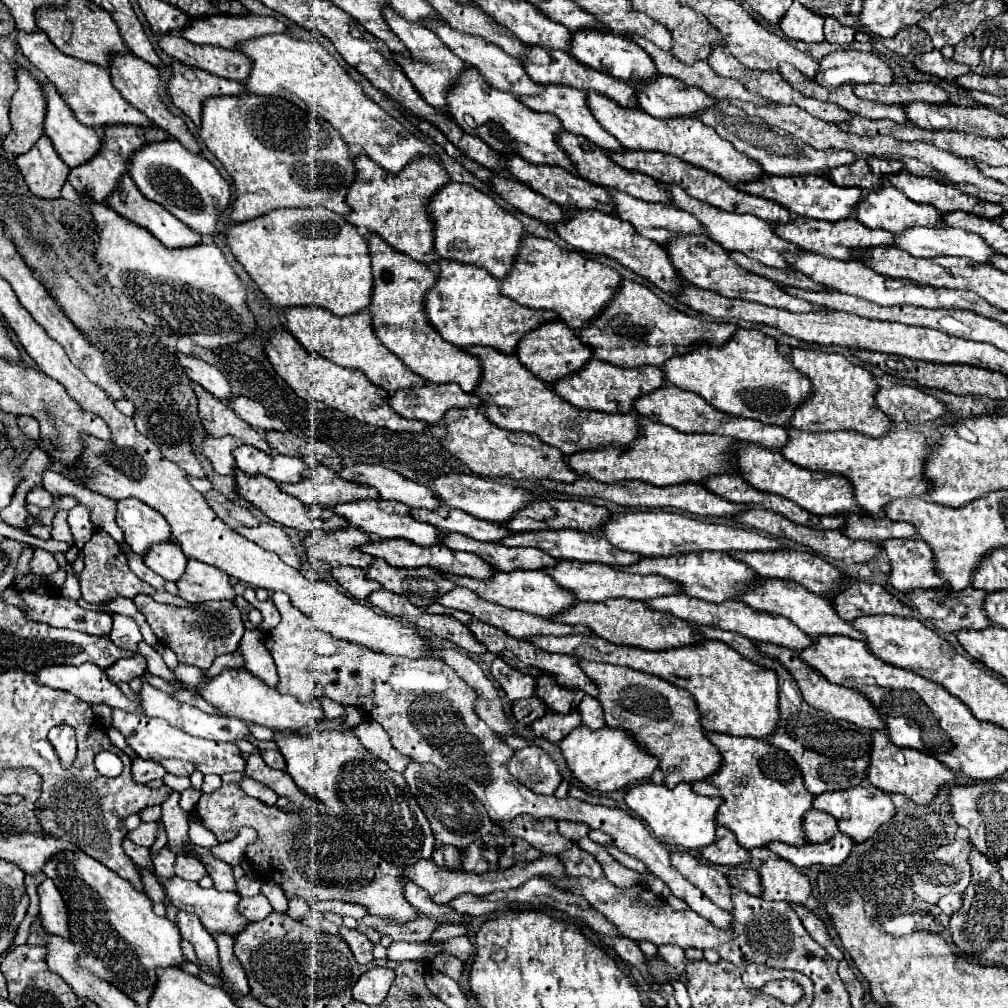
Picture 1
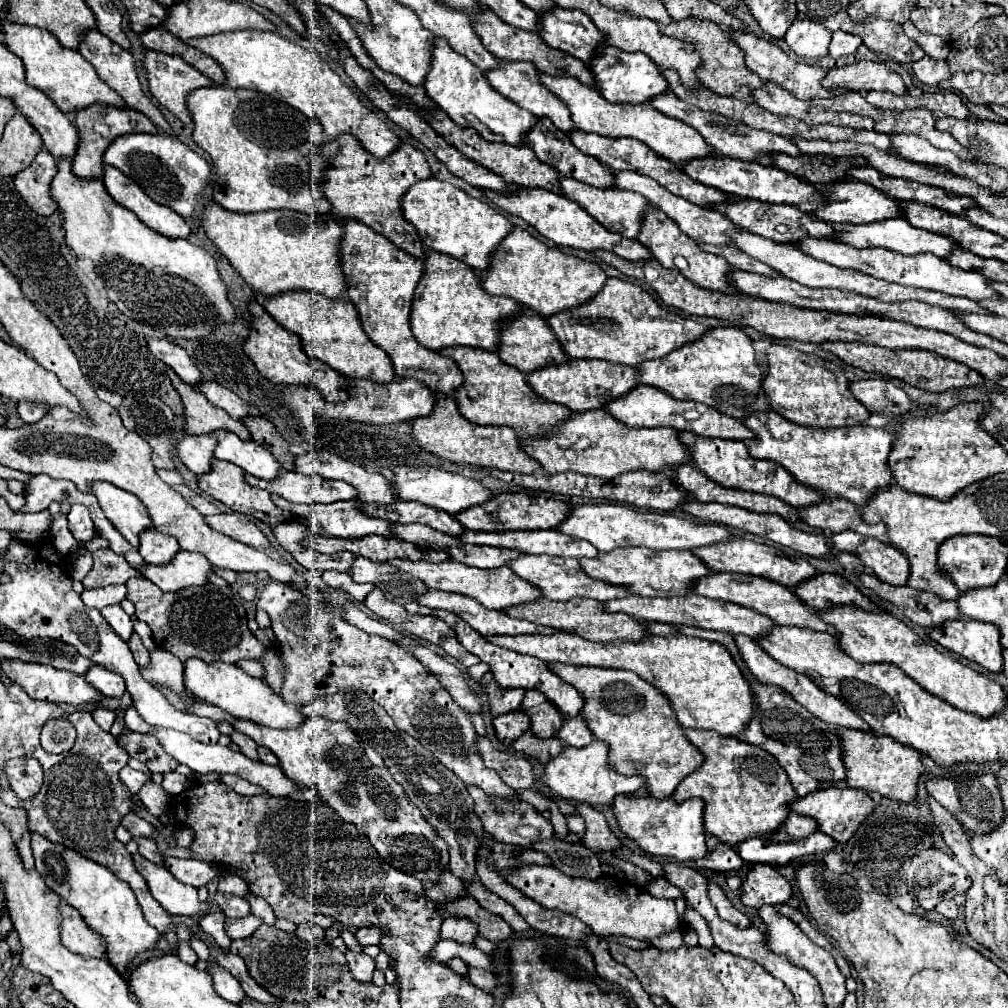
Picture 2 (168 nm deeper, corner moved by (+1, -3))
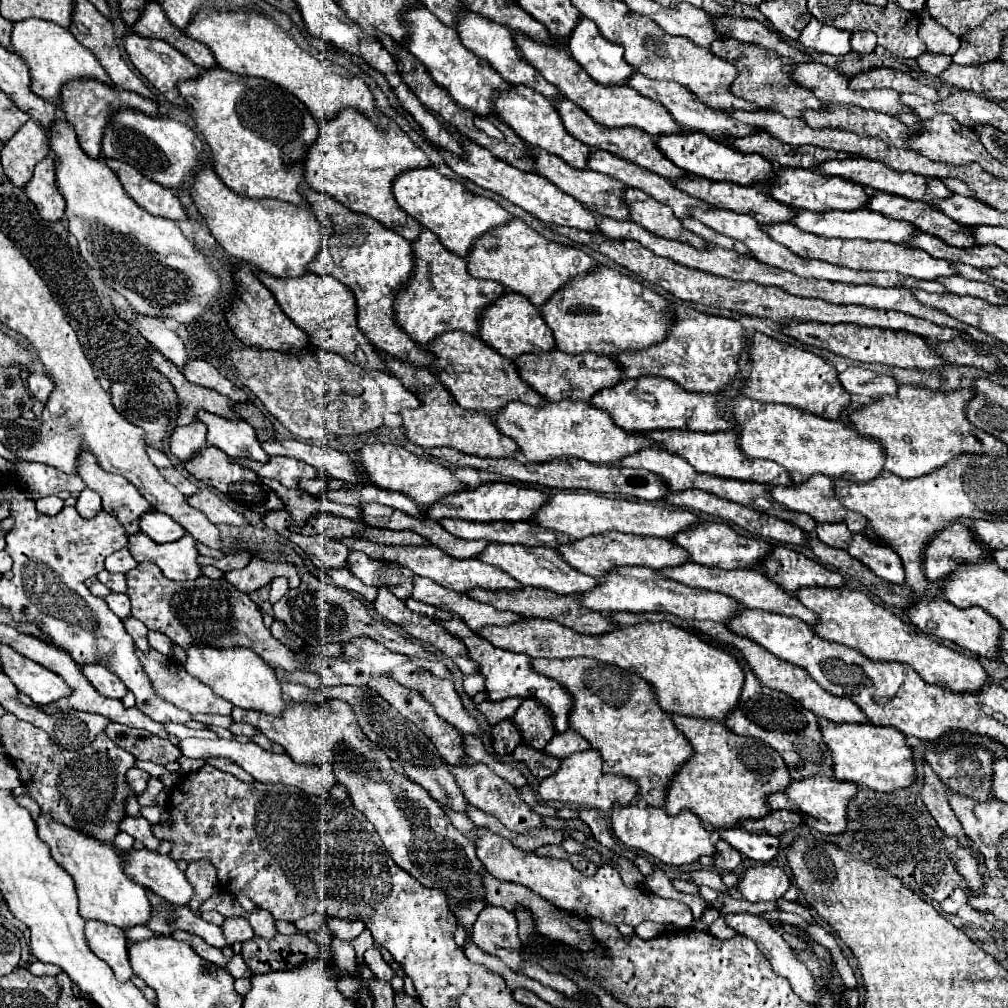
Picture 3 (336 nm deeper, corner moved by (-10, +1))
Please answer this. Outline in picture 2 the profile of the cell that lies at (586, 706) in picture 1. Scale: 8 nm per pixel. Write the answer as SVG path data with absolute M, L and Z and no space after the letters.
M575 717L573 721L565 721L565 725L555 735L563 745L571 747L585 747L593 741L593 735L585 729L585 721Z

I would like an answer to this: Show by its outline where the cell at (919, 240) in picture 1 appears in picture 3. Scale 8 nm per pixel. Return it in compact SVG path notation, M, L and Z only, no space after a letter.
M856 209L856 211L826 211L826 213L812 213L800 211L798 217L792 221L796 227L822 235L822 237L840 237L840 239L868 239L868 241L892 241L892 243L908 243L920 231L906 223L906 221L892 221L890 217L880 217L880 213L872 213L870 209Z

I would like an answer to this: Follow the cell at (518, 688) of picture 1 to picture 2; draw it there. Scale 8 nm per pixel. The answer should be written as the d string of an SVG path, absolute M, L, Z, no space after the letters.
M493 679L485 683L485 693L489 701L489 713L493 717L517 711L517 705L521 705L521 697L525 695L523 689L513 689L513 691L505 689L505 693L501 693L501 689L497 689Z

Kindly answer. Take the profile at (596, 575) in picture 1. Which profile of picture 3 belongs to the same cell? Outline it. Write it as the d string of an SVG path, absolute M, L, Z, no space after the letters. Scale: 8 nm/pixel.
M492 543L480 553L480 561L490 563L518 579L522 585L532 585L540 589L548 589L560 595L570 595L570 593L584 593L596 585L594 577L588 577L586 573L578 573L578 569L572 569L564 559L560 559L560 553L550 547L524 547L524 545L500 545Z

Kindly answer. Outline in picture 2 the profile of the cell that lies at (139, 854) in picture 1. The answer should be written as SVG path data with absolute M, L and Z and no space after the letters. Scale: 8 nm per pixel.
M139 853L133 855L133 861L137 871L145 877L147 887L155 897L155 901L171 915L199 917L201 913L205 915L211 913L209 903L201 903L197 899L197 889L177 881L163 865L155 865L145 857L141 857Z

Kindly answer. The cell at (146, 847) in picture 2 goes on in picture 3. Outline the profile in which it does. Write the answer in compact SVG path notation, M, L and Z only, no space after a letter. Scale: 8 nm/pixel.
M124 817L122 823L120 823L120 829L130 833L134 839L142 841L146 845L146 849L150 849L150 851L156 851L160 847L160 839L154 837L152 825L144 817L136 817L136 819Z

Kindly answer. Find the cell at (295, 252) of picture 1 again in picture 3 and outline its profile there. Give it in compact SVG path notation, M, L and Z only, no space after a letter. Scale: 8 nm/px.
M204 169L194 179L194 205L206 219L216 241L238 261L254 265L258 271L272 277L302 277L308 265L316 259L332 231L328 221L322 221L308 207L298 207L278 199L246 199L232 193L212 169Z

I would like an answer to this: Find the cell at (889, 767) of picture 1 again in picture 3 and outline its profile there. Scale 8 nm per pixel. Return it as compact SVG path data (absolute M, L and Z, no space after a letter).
M820 719L820 729L826 745L832 749L836 779L852 781L856 785L886 793L902 787L912 787L916 783L912 747L904 739L904 733L898 729L876 727L870 723L834 723L828 719Z

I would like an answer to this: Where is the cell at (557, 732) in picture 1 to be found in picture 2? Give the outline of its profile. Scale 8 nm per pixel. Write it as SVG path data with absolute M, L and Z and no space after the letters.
M531 731L523 733L511 747L513 747L515 751L523 753L525 757L535 759L535 761L539 761L539 763L543 763L543 765L547 765L547 763L549 763L553 757L557 757L559 751L563 749L563 745L561 745L559 741L555 741L555 737L543 741L543 739L537 739Z

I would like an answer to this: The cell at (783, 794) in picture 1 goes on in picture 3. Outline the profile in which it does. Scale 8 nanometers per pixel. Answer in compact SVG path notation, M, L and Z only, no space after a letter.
M672 715L672 721L694 747L694 757L682 765L670 783L666 795L666 811L670 815L676 815L688 807L700 817L706 829L740 827L740 821L766 817L772 811L768 809L766 797L786 789L792 783L786 763L764 741L740 737L714 719Z

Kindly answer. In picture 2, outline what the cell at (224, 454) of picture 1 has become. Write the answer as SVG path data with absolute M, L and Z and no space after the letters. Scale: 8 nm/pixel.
M185 435L177 441L175 455L189 471L201 475L209 471L209 465L213 461L213 449L215 449L213 435Z

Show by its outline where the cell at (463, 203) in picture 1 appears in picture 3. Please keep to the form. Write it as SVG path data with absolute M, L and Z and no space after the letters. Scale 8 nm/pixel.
M434 167L408 171L400 177L396 177L392 191L394 191L398 205L410 217L414 217L420 225L424 225L426 229L436 233L440 243L446 249L450 249L452 253L456 253L464 259L468 259L472 245L476 243L476 239L480 239L484 233L488 233L488 229L494 229L498 225L512 221L512 215L504 207L500 207L496 201L470 193L462 183L440 175Z

